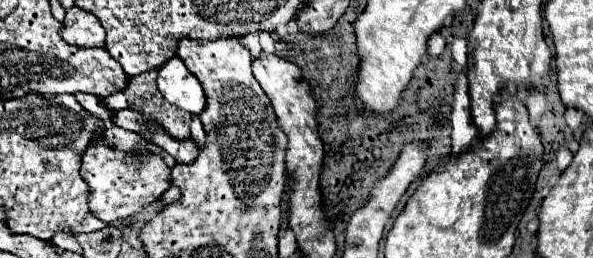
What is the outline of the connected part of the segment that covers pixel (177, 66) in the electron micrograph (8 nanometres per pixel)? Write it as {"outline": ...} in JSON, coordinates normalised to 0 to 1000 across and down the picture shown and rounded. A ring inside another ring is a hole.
{"outline":[[[292,221],[268,260],[265,329],[275,376],[295,415],[319,430],[322,446],[342,438],[346,422],[342,337],[302,221]]]}

